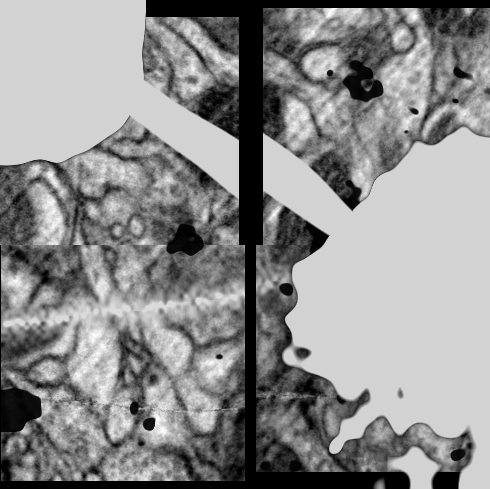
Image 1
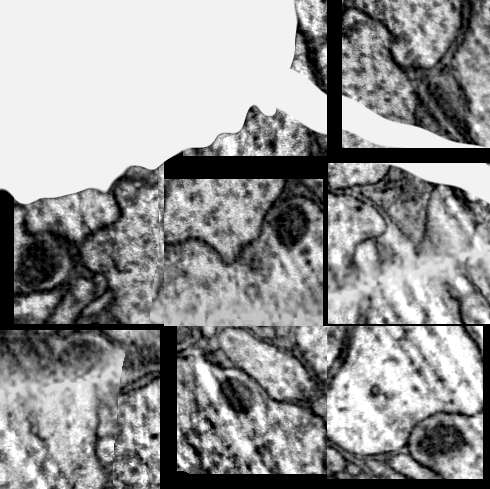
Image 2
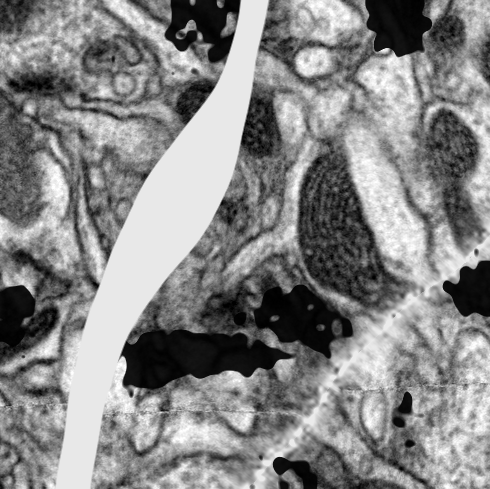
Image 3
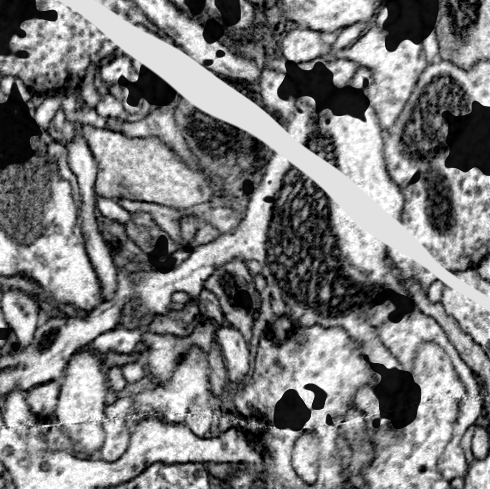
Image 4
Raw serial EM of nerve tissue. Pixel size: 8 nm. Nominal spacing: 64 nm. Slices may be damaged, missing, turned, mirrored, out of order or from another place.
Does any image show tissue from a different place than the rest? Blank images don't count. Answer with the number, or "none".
2

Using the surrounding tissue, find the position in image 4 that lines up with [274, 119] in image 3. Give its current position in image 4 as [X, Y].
[262, 100]

